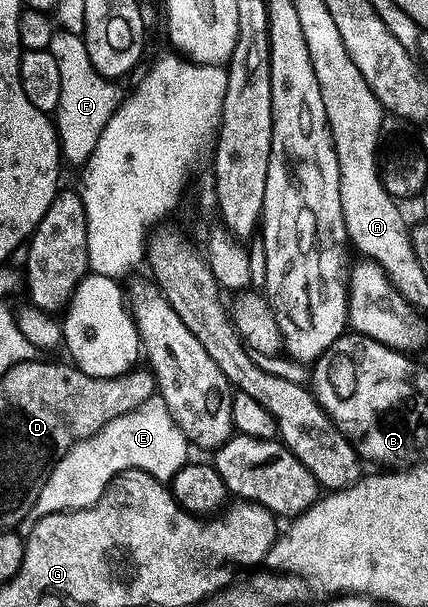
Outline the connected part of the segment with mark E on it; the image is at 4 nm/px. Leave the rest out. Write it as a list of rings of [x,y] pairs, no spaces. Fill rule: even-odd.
[[[155,395],[145,404],[127,414],[119,415],[97,436],[75,445],[64,456],[49,476],[37,504],[33,504],[31,518],[38,520],[54,514],[68,514],[74,510],[88,510],[101,500],[112,480],[138,472],[154,476],[158,481],[170,483],[190,461],[191,444],[180,431],[164,400]]]

